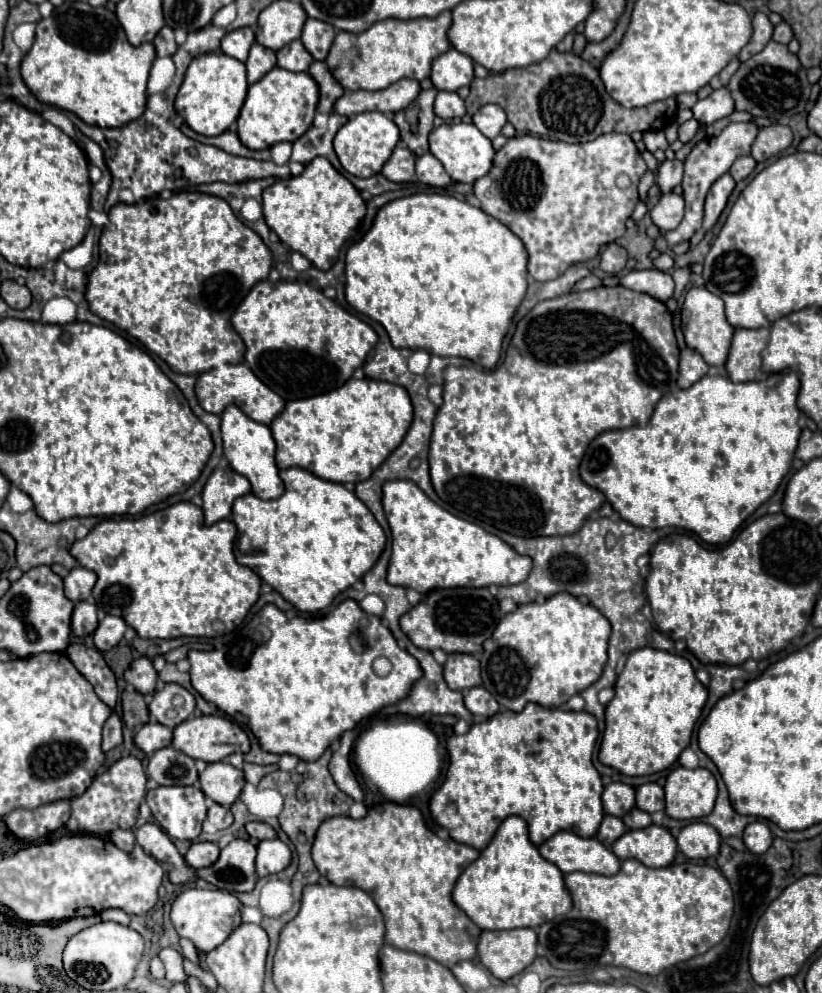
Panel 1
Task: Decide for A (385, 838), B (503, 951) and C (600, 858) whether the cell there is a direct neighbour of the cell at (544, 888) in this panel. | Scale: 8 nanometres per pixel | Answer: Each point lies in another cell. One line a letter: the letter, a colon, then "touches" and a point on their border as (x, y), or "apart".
A: touches (456, 903)
B: touches (509, 929)
C: touches (549, 861)

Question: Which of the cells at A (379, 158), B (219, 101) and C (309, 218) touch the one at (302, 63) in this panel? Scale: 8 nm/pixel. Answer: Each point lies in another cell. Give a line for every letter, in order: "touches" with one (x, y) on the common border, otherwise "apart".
A: apart
B: apart
C: apart

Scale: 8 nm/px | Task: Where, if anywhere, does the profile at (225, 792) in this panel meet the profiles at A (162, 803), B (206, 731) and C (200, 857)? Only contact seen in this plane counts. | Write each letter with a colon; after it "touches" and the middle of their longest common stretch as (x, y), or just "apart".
A: touches (202, 791)
B: touches (215, 762)
C: apart

